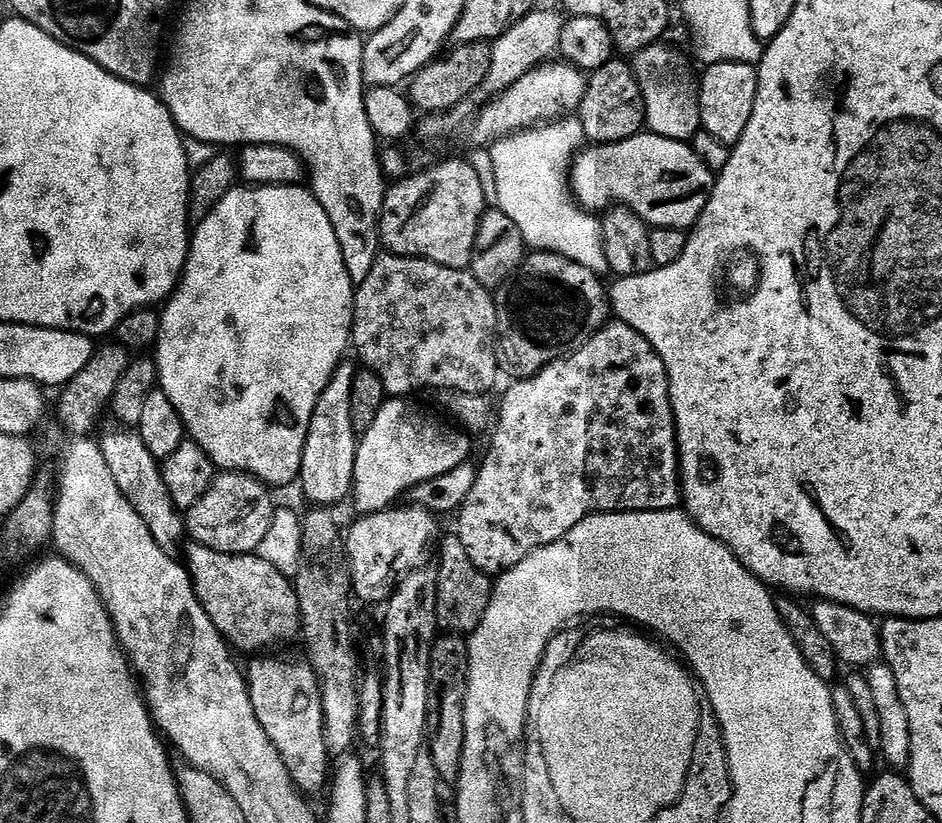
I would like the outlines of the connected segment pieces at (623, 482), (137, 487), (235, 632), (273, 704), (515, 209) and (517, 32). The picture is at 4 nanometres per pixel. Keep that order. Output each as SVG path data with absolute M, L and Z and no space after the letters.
M618 319L604 325L589 340L573 347L567 356L552 360L541 372L528 376L525 380L509 383L504 392L504 401L498 404L498 415L491 429L492 441L488 444L488 453L484 461L479 461L476 469L476 481L470 494L455 513L456 528L454 535L462 542L462 550L466 550L466 558L474 562L476 569L485 574L499 574L513 568L522 558L526 558L536 548L546 546L550 542L560 540L578 522L587 516L595 516L598 512L667 512L681 507L682 493L678 479L678 449L676 447L676 419L672 413L672 399L668 389L668 375L662 358L629 324Z
M132 430L120 431L124 432L108 432L104 437L99 437L102 458L106 458L106 466L110 466L110 474L114 476L114 482L118 482L118 490L122 490L126 502L130 502L130 506L138 510L138 518L142 518L142 522L150 530L154 542L158 542L158 546L165 550L172 550L186 536L181 509L174 506L160 474L161 465L150 454L150 450L146 450L140 435Z
M195 542L185 543L183 548L182 563L188 571L189 579L192 580L196 598L202 610L206 610L210 622L214 622L216 629L233 649L241 648L244 652L260 654L268 650L271 644L284 644L287 640L292 640L295 636L297 639L301 635L300 603L293 581L284 577L274 566L270 566L269 562L264 562L255 554L222 554L218 550L210 550L210 546L202 546Z
M268 654L253 660L256 661L246 668L248 697L266 738L282 758L301 793L323 793L330 776L330 753L324 742L324 715L316 675L307 663L299 664L296 660L271 660Z
M561 118L547 124L537 124L534 128L526 128L522 132L500 137L490 148L492 180L496 183L495 203L504 211L506 218L510 218L514 226L518 226L529 249L556 252L560 256L570 258L570 262L578 262L578 266L586 266L586 270L604 278L609 275L609 271L606 250L602 246L600 220L576 203L570 191L569 181L566 179L570 165L584 143L584 131L579 119L576 118Z
M533 9L527 15L519 17L497 40L491 41L490 70L486 70L486 78L478 89L479 95L484 95L484 98L499 96L507 88L514 86L518 78L524 77L530 69L545 63L559 51L565 17L559 11L556 12Z

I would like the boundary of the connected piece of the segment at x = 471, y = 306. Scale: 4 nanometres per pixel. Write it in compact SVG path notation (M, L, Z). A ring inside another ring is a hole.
M391 254L377 255L370 274L366 274L363 282L355 285L354 299L352 301L352 334L351 347L356 348L360 355L359 363L367 371L378 374L385 393L392 398L408 398L411 392L420 392L423 388L448 388L457 392L465 392L471 396L482 396L491 393L496 384L498 365L496 363L496 350L494 347L494 321L496 318L496 302L493 293L483 288L478 278L472 276L471 271L462 268L447 268L438 266L429 260L419 260L416 256L393 256Z

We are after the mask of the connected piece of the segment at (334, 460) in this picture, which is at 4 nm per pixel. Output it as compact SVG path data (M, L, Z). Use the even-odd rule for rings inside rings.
M342 362L330 378L326 390L318 398L312 421L308 427L308 437L304 443L304 453L300 462L298 484L304 487L304 496L312 506L333 506L347 497L352 490L352 471L356 461L358 434L352 428L350 418L350 390L352 380L358 371L355 363Z

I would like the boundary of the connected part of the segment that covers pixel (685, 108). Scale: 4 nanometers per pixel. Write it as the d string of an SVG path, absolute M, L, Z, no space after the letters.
M652 44L634 57L640 93L644 99L644 122L651 135L688 142L695 132L701 131L698 84L694 72L692 76L691 70L684 65L683 58L666 44Z

